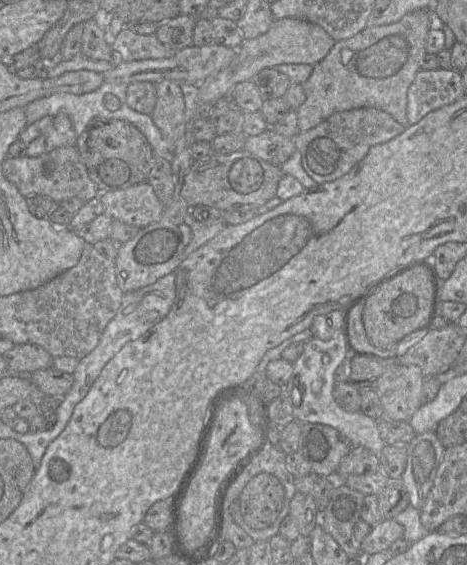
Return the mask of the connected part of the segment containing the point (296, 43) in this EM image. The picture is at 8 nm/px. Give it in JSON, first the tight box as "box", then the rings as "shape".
{"box":[198,17,335,107],"shape":[[[290,17],[276,19],[266,33],[254,39],[244,40],[237,48],[236,57],[228,67],[210,75],[199,85],[198,107],[206,102],[216,102],[223,97],[229,97],[235,85],[252,80],[262,69],[292,63],[314,66],[329,53],[335,42],[321,26],[315,23]]]}

